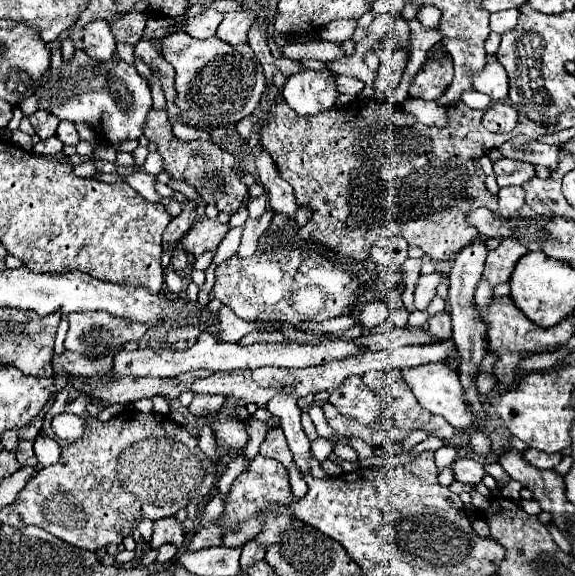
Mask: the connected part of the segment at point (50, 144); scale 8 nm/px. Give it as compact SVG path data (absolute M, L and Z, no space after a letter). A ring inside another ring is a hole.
M50 137L50 139L44 139L44 141L36 143L32 151L36 155L54 155L54 153L60 153L62 151L62 143L56 137Z

